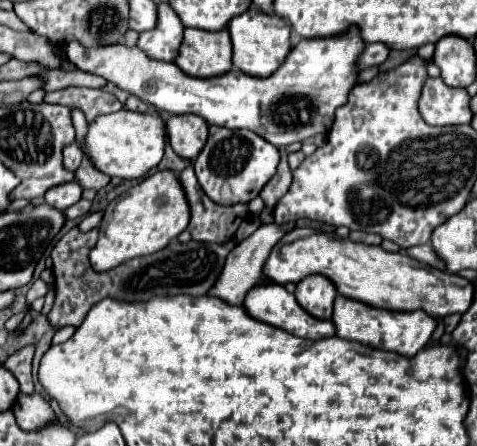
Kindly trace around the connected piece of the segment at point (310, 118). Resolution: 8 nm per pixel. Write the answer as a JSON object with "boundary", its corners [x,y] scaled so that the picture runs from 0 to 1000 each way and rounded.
{"boundary":[[[746,67],[738,76],[721,76],[721,85],[629,90],[587,152],[562,175],[520,170],[495,152],[440,175],[407,175],[386,166],[365,139],[310,130],[294,108],[273,108],[260,94],[197,108],[147,94],[138,103],[138,126],[164,157],[205,166],[331,247],[361,260],[411,256],[436,278],[482,291],[516,287],[587,332],[612,318],[637,318],[658,300],[683,300],[692,291],[704,242],[725,233],[730,206],[746,184],[746,135],[759,112],[763,94],[746,85]]]}

